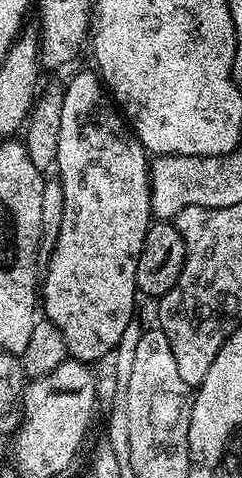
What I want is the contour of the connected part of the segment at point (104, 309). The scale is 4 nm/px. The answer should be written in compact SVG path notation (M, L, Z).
M97 71L78 72L70 81L65 81L64 102L60 110L60 150L56 161L56 177L63 187L64 192L64 214L60 225L59 238L56 240L55 249L52 250L50 260L44 265L44 275L40 280L40 308L45 319L51 320L60 330L60 334L66 343L67 353L73 359L83 362L95 362L101 356L109 357L117 349L124 330L135 319L134 296L136 297L136 266L140 258L141 247L144 246L145 235L152 223L150 210L150 173L148 169L148 153L138 141L137 136L128 127L125 119L120 115L119 109L110 99Z

